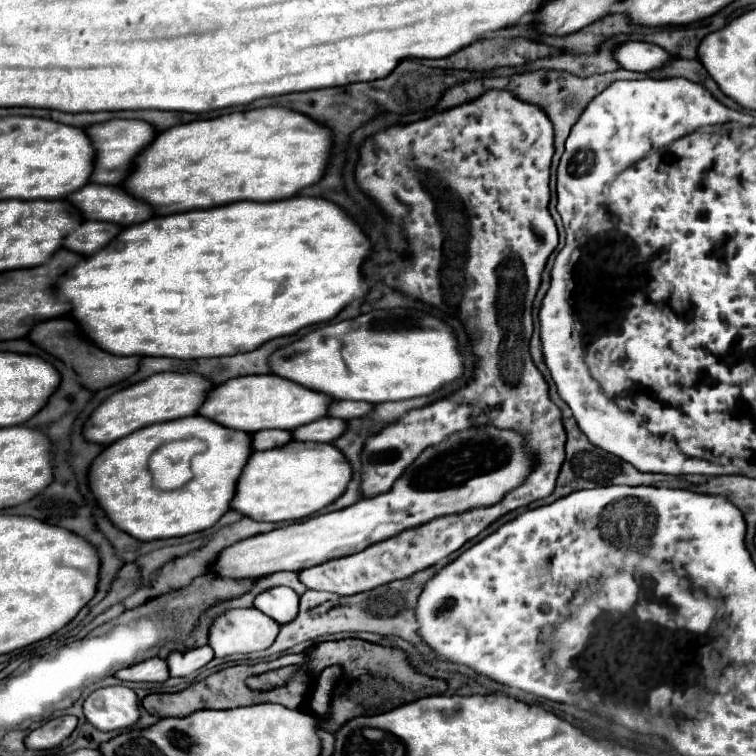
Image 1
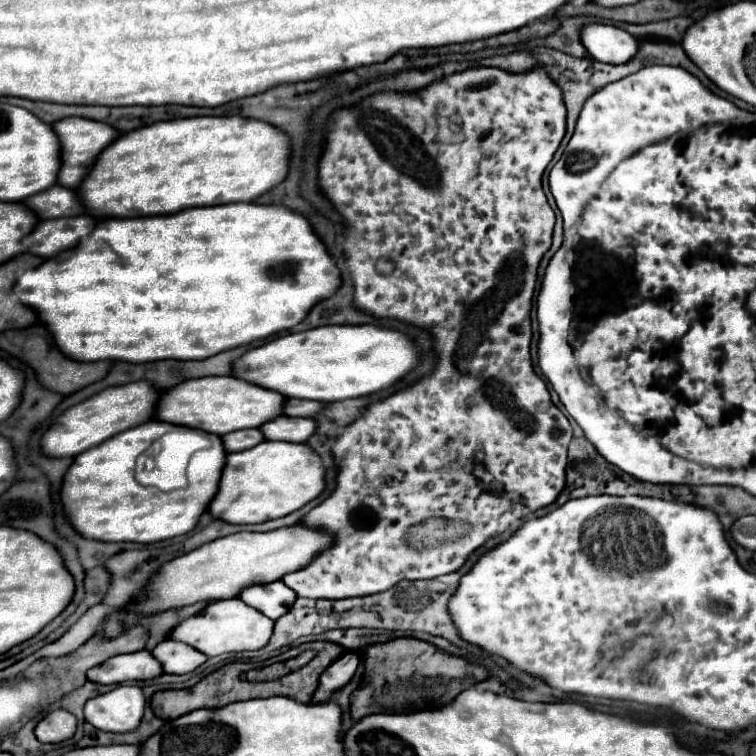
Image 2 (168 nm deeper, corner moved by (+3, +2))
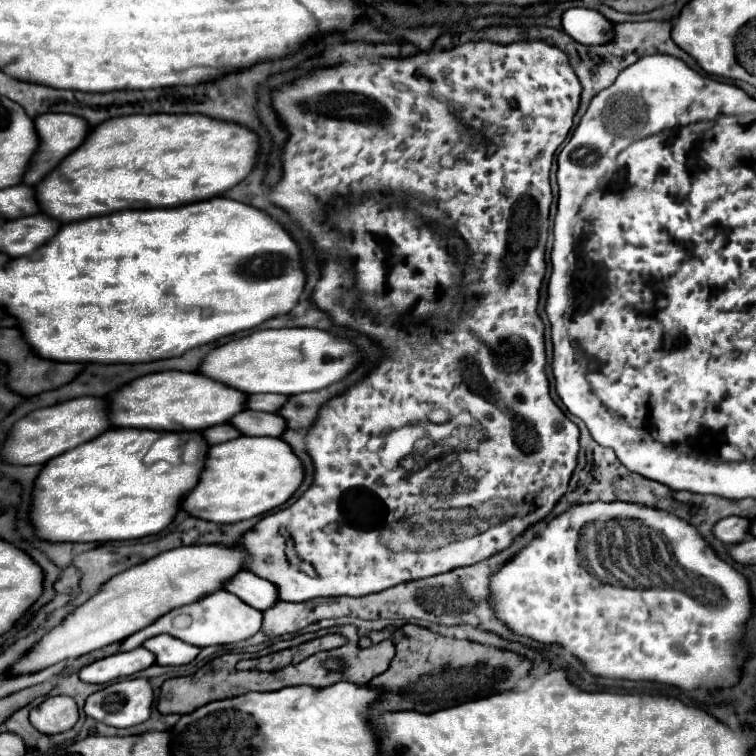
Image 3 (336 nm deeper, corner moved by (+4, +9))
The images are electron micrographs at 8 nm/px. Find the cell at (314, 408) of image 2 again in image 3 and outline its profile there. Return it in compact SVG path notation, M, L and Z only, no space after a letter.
M254 394L248 400L248 408L250 410L264 410L264 412L278 412L278 406L282 406L282 402L286 402L286 398L278 396L278 394Z

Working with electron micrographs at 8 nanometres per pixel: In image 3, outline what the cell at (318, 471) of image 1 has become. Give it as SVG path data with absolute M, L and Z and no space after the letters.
M240 436L210 448L206 468L200 474L196 488L184 498L182 508L202 520L232 524L266 514L284 502L302 486L304 464L282 442L282 438Z

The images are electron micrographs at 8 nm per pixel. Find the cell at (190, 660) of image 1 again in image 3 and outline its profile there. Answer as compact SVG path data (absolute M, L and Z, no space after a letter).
M158 634L158 636L150 638L150 640L146 640L142 646L148 648L150 652L154 652L156 664L160 664L160 666L188 664L200 652L198 646L186 644L186 642L182 642L182 640L174 638L174 636L168 636L168 634Z

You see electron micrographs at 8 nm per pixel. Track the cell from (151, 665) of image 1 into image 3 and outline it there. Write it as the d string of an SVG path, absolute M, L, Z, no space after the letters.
M140 646L130 652L118 652L108 658L96 660L96 662L84 666L78 676L90 684L104 684L104 682L112 682L116 678L132 676L140 670L150 668L152 664L154 664L154 656L150 654L150 650Z

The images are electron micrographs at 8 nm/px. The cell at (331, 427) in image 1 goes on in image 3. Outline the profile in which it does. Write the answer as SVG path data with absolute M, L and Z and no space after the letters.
M246 410L230 420L246 436L278 436L282 434L282 418L270 412Z

